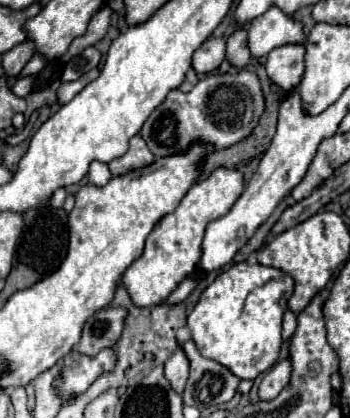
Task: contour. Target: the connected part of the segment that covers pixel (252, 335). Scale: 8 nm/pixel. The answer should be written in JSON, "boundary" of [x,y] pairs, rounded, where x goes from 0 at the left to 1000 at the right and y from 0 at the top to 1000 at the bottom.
{"boundary":[[[671,629],[654,648],[631,653],[569,711],[557,739],[534,758],[534,782],[546,792],[546,811],[557,816],[563,835],[580,854],[609,859],[643,873],[671,902],[683,907],[734,907],[751,888],[774,883],[797,854],[803,835],[803,758],[820,739],[820,715],[837,701],[837,667],[786,639],[757,634],[711,634],[711,629]]]}

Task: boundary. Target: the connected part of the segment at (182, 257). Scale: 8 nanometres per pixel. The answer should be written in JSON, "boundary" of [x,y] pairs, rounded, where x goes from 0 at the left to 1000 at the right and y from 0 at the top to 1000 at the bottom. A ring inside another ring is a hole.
{"boundary":[[[614,404],[597,423],[563,433],[517,476],[511,495],[471,514],[426,557],[409,610],[351,653],[351,682],[386,734],[437,734],[489,706],[489,696],[563,639],[580,610],[580,562],[603,529],[654,510],[694,457],[694,419],[671,404]]]}

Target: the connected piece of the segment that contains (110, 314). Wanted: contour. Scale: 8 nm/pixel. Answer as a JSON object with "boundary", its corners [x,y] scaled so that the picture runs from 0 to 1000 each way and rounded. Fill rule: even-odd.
{"boundary":[[[300,734],[277,744],[237,782],[237,801],[226,816],[226,840],[237,849],[271,854],[289,835],[323,830],[351,792],[351,763],[357,763],[357,739],[323,739]]]}

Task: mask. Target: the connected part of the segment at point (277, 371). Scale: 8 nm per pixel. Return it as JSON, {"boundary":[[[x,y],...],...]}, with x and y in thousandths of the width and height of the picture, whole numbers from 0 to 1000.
{"boundary":[[[826,859],[791,868],[791,873],[751,902],[751,911],[746,911],[746,921],[740,921],[740,955],[746,955],[746,959],[774,959],[774,955],[786,955],[786,950],[803,940],[803,931],[826,916],[826,892],[831,892],[831,868],[826,868]]]}

